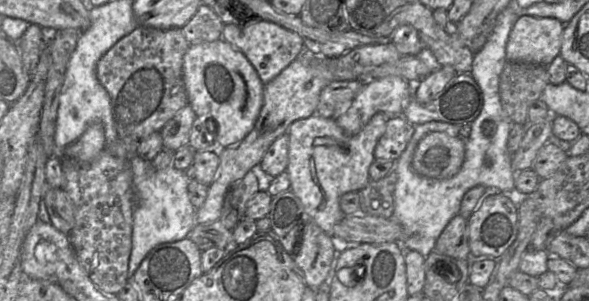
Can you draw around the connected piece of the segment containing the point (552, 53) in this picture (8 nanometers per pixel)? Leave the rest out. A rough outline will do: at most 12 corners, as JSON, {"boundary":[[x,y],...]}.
{"boundary":[[518,17],[507,62],[549,65],[560,54],[556,18]]}

